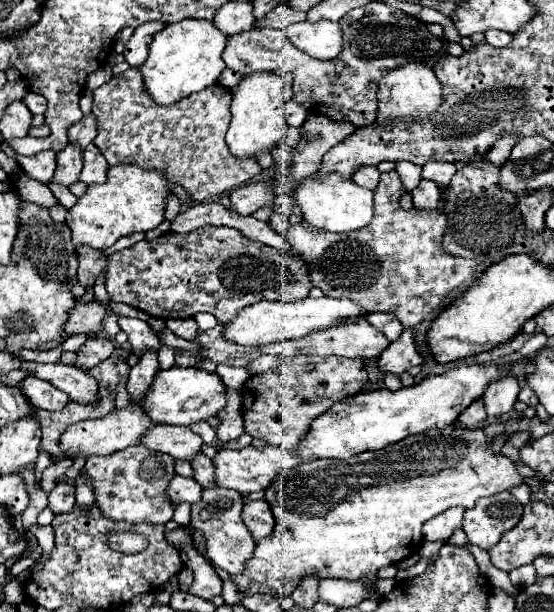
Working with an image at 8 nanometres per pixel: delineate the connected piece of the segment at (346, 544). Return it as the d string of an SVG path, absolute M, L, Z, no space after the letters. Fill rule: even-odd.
M448 426L444 430L430 430L424 434L414 434L410 438L404 438L396 444L390 444L378 452L362 452L356 454L348 460L338 460L338 458L318 458L312 462L306 462L300 466L300 472L296 476L278 476L276 484L272 484L272 488L268 488L266 494L266 502L270 504L270 508L274 510L274 518L276 518L276 526L272 536L268 536L268 540L264 540L264 544L256 542L256 552L252 556L252 560L248 560L244 574L240 576L232 576L232 580L238 584L240 592L244 592L244 596L252 596L252 594L276 594L276 596L290 596L292 590L310 574L318 574L320 578L344 578L344 580L356 580L362 582L366 586L366 580L370 580L370 587L367 587L368 596L376 596L376 592L372 592L374 581L377 578L376 572L388 564L396 564L398 560L406 560L410 556L414 556L414 552L422 546L422 524L438 514L442 514L444 510L452 508L452 506L462 506L462 508L474 508L476 500L482 496L492 496L500 490L510 490L514 486L522 486L524 484L524 476L518 472L518 464L512 462L508 456L504 456L502 452L494 454L492 452L492 444L494 438L486 436L484 442L476 442L476 434L472 436L472 432L464 432L462 428L456 426Z

